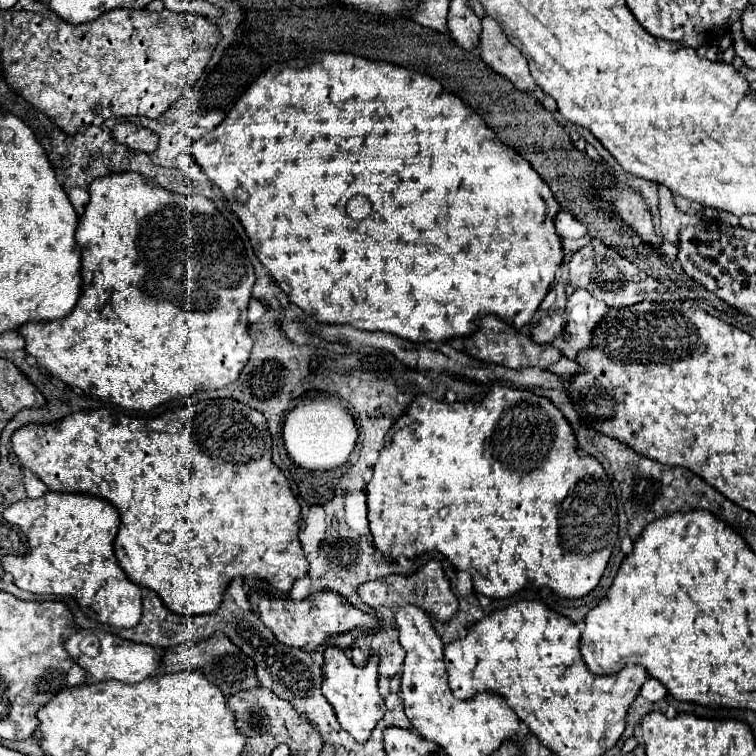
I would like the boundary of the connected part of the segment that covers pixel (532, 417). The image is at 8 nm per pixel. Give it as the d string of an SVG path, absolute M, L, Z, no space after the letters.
M496 385L488 395L486 401L474 403L444 403L434 401L426 395L420 395L414 399L414 403L408 407L408 411L394 423L390 433L386 435L386 445L380 453L378 463L374 465L374 475L370 483L366 485L368 495L368 521L370 521L370 533L374 537L374 547L390 557L398 559L400 555L412 559L428 551L440 551L442 555L448 555L448 559L454 563L456 569L468 571L474 579L474 589L482 595L504 599L520 589L526 587L526 583L532 583L536 587L548 587L556 595L566 599L578 599L588 595L598 583L600 577L608 565L608 559L612 555L614 543L618 539L618 511L616 511L616 497L612 483L604 471L604 467L594 457L582 457L578 455L576 437L564 415L544 397L522 391L522 389L510 389Z

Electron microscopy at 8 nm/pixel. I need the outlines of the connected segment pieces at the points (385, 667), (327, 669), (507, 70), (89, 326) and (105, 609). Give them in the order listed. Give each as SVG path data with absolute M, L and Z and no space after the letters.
M380 659L380 675L382 677L394 677L400 673L400 661L396 659Z
M326 647L324 651L324 681L322 681L322 693L332 705L338 723L358 741L366 743L370 739L370 733L374 731L376 723L384 717L386 707L384 699L378 693L378 657L372 657L366 667L356 667L342 649Z
M488 15L482 17L482 33L480 33L480 47L482 47L482 61L506 77L518 91L530 93L536 83L528 71L528 63L518 49L506 39L498 23Z
M114 173L114 175L100 177L92 181L92 185L88 187L88 193L90 193L90 203L86 205L86 211L80 217L78 229L76 229L76 243L82 249L82 277L84 277L82 295L76 307L72 309L72 313L66 315L64 319L46 321L46 323L26 323L18 329L18 333L26 341L26 347L24 347L26 353L32 355L38 361L38 365L44 367L54 379L60 379L72 387L82 389L88 395L96 395L102 401L108 401L132 411L150 411L170 399L190 397L196 391L220 389L234 383L252 351L252 339L248 337L246 313L248 313L248 301L250 301L250 293L254 285L254 269L240 237L232 229L232 225L226 221L226 217L220 215L214 203L206 197L190 199L178 193L170 193L162 187L150 187L136 173Z
M52 493L38 499L24 499L12 503L2 513L4 521L16 525L26 541L28 553L6 555L2 559L4 571L14 575L14 585L36 595L64 595L72 597L80 609L92 611L98 623L110 627L132 629L142 615L142 593L114 557L114 537L118 533L120 515L104 499L80 493Z

